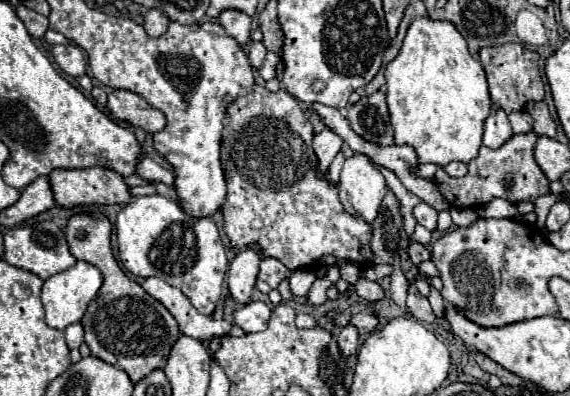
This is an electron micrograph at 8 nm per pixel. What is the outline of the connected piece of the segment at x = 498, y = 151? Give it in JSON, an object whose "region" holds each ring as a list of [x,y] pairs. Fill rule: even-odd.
{"region":[[[525,132],[511,136],[499,148],[483,146],[479,156],[469,162],[469,172],[463,178],[451,178],[445,174],[443,168],[437,168],[435,184],[445,196],[445,200],[455,208],[479,208],[491,202],[493,198],[503,198],[513,204],[521,200],[535,200],[549,192],[549,180],[533,156],[537,138],[539,136],[535,132]]]}

